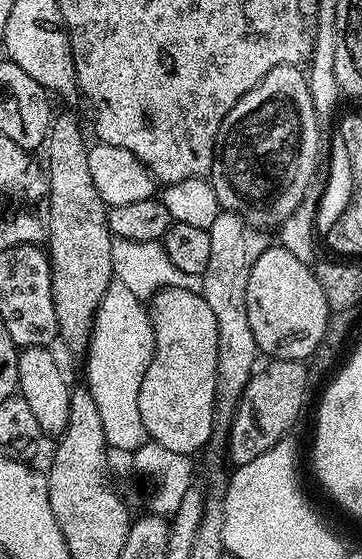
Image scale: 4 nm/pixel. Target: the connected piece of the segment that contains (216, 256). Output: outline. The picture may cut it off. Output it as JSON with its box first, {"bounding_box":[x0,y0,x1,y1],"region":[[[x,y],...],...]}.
{"bounding_box":[204,211,267,452],"region":[[[221,211],[215,223],[208,229],[211,237],[211,261],[207,261],[204,274],[204,297],[215,313],[219,345],[217,346],[217,409],[213,412],[213,438],[211,447],[224,452],[229,437],[229,424],[237,411],[237,402],[249,384],[249,379],[258,366],[259,352],[255,333],[251,333],[251,323],[247,321],[245,290],[247,277],[255,261],[264,253],[267,246],[264,230],[251,226],[240,215],[231,211]]]}

